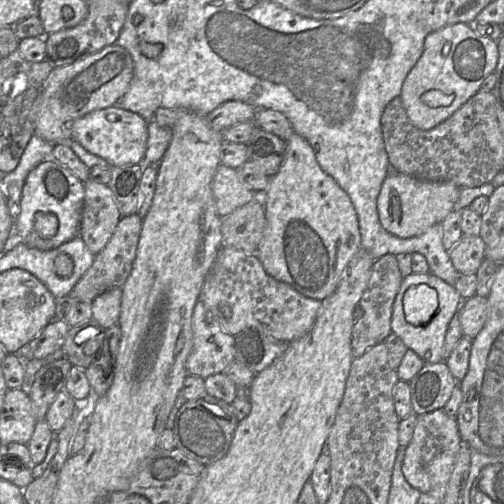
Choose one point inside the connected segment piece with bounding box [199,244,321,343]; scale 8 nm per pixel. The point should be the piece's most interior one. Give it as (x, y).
(238, 293)

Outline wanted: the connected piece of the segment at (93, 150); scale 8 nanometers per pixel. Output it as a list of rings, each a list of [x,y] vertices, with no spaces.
[[[113,105],[73,121],[71,140],[80,143],[91,154],[103,158],[110,166],[141,164],[147,146],[148,122],[137,113]]]

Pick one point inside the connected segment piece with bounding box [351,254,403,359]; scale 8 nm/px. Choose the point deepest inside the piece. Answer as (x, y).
(373, 327)

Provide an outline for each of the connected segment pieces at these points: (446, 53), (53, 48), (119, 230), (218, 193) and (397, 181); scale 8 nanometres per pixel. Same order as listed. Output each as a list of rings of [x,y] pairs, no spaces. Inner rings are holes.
[[[455,23],[428,34],[422,53],[405,77],[399,94],[411,123],[421,130],[430,130],[446,120],[477,93],[483,80],[494,72],[497,62],[497,43],[479,35],[473,29],[473,23]]]
[[[89,3],[88,15],[80,24],[44,36],[46,59],[50,61],[54,67],[67,66],[106,46],[115,44],[126,20],[128,6],[129,4],[122,3]]]
[[[137,213],[121,217],[108,243],[94,256],[92,265],[76,283],[66,298],[92,303],[101,293],[112,288],[123,286],[135,260],[142,230],[142,221],[143,218]]]
[[[220,164],[215,173],[212,191],[221,217],[252,201],[257,194],[241,181],[238,170]]]
[[[398,172],[390,173],[384,180],[377,198],[377,211],[382,227],[399,238],[412,238],[424,234],[454,210],[460,189],[453,183],[427,181]]]

